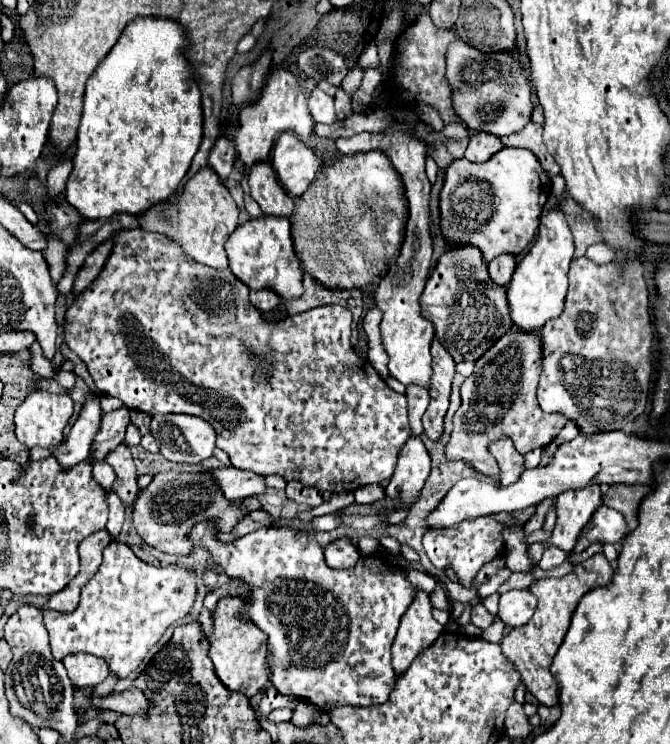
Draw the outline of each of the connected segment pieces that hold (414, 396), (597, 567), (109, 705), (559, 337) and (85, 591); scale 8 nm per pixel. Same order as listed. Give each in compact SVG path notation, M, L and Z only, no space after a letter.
M408 386L406 388L406 398L408 398L408 422L410 422L410 432L412 436L422 436L422 414L428 408L428 390L420 386Z
M594 554L592 558L580 562L574 566L574 570L562 578L544 578L536 580L530 586L530 592L538 596L538 608L530 622L526 622L520 628L512 628L512 632L500 642L502 654L508 658L508 662L514 664L514 668L520 672L522 682L530 694L536 696L536 700L544 706L556 706L558 704L558 684L554 682L554 676L550 674L550 664L568 632L570 616L574 608L578 606L580 598L598 586L608 584L612 580L612 566L606 560L604 554Z
M130 688L130 690L124 690L120 694L108 694L104 698L92 698L92 708L112 710L112 712L130 714L130 716L146 716L148 702L140 690Z
M620 256L608 266L576 258L570 268L570 286L560 318L550 320L542 330L542 374L536 388L538 404L544 412L560 412L572 420L582 434L622 430L646 410L652 378L652 322L648 314L648 290L640 262L630 260L628 268L618 268Z
M112 540L106 546L106 562L82 588L82 600L72 614L44 612L44 624L50 632L50 648L56 660L74 652L104 658L112 672L120 678L130 676L146 656L146 652L162 638L166 628L184 618L196 598L196 576L192 570L178 566L150 566L134 556L134 552Z

